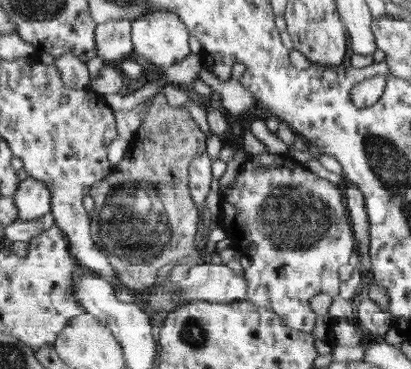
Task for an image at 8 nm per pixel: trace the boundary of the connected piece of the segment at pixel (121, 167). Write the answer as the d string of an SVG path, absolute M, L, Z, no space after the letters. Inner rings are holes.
M157 92L153 96L148 108L143 112L143 119L137 134L131 140L126 154L117 163L106 180L101 180L91 189L91 196L95 200L105 200L107 190L113 186L119 186L129 180L151 180L153 188L159 188L159 194L165 198L167 206L167 220L169 230L167 232L169 244L165 244L161 256L155 258L157 266L165 266L169 262L183 260L189 267L198 266L204 259L204 251L208 249L197 246L195 236L202 234L201 210L197 208L190 190L190 170L197 154L208 152L208 137L201 130L201 126L193 120L193 116L181 107L174 107L167 100L163 92Z

